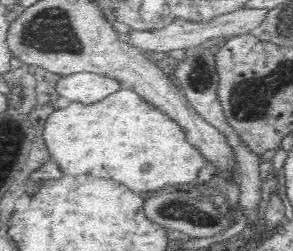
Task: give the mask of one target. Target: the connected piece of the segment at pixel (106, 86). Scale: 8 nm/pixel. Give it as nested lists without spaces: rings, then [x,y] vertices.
[[[86,70],[58,74],[52,89],[70,103],[46,108],[40,139],[50,163],[64,173],[93,172],[122,182],[135,192],[158,190],[163,185],[195,183],[203,159],[184,142],[179,127],[146,105],[128,87]]]

